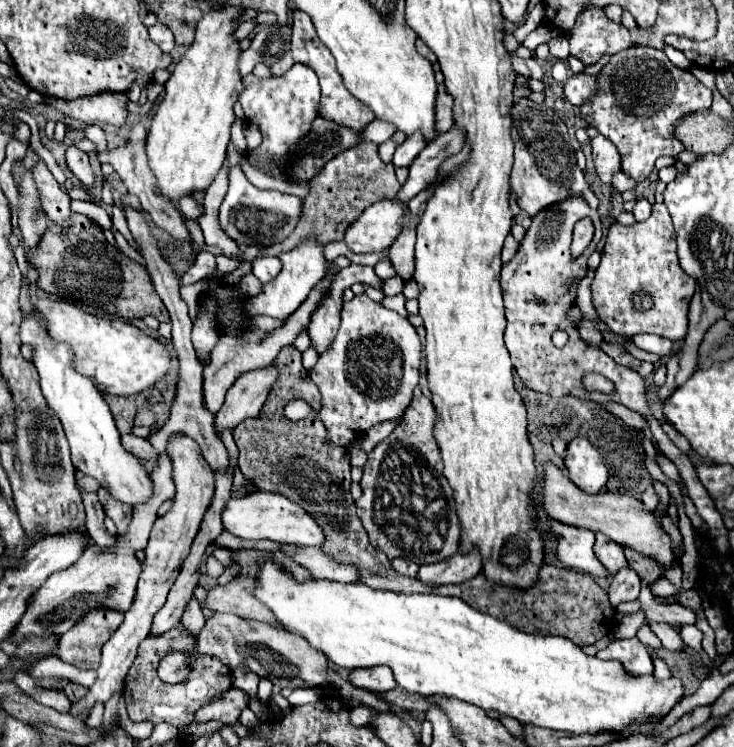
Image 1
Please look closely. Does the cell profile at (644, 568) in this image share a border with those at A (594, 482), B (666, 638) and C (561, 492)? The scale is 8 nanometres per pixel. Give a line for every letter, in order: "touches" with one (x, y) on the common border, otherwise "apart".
A: apart
B: apart
C: touches (641, 552)

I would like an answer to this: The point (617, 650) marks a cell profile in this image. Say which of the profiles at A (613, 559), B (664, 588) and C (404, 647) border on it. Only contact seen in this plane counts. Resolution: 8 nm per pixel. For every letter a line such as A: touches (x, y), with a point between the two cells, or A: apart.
A: apart
B: apart
C: touches (622, 667)

